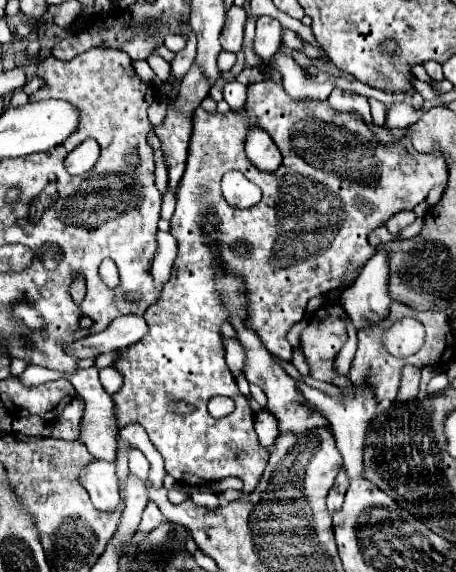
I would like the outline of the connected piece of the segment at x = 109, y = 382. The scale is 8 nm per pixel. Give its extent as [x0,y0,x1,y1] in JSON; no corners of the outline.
[100,366,120,394]

